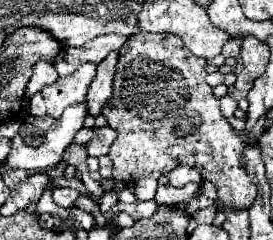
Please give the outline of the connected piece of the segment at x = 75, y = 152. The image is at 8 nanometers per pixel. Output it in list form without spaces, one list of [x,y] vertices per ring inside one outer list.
[[[70,144],[64,152],[64,162],[76,166],[76,170],[82,174],[82,182],[86,182],[90,178],[90,172],[86,168],[86,158],[88,158],[88,154],[86,154],[84,144]]]

